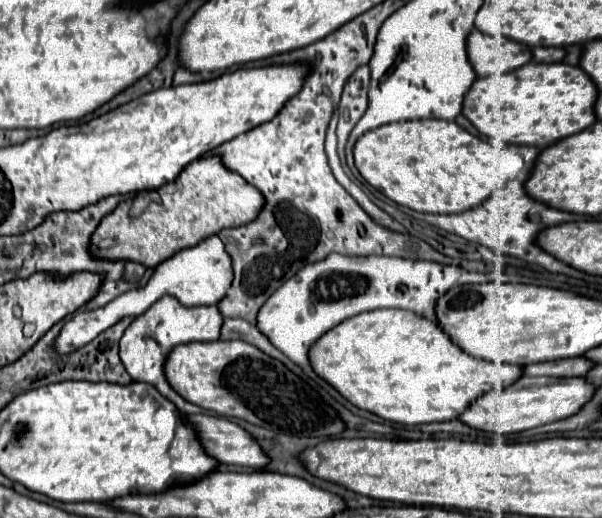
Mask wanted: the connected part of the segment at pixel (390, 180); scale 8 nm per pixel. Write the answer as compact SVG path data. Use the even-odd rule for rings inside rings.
M402 121L388 123L374 131L364 133L354 145L354 163L362 177L382 191L394 203L420 213L460 213L484 203L492 191L502 189L508 181L516 179L524 171L524 157L520 147L514 151L508 147L494 147L476 135L470 135L454 121Z

